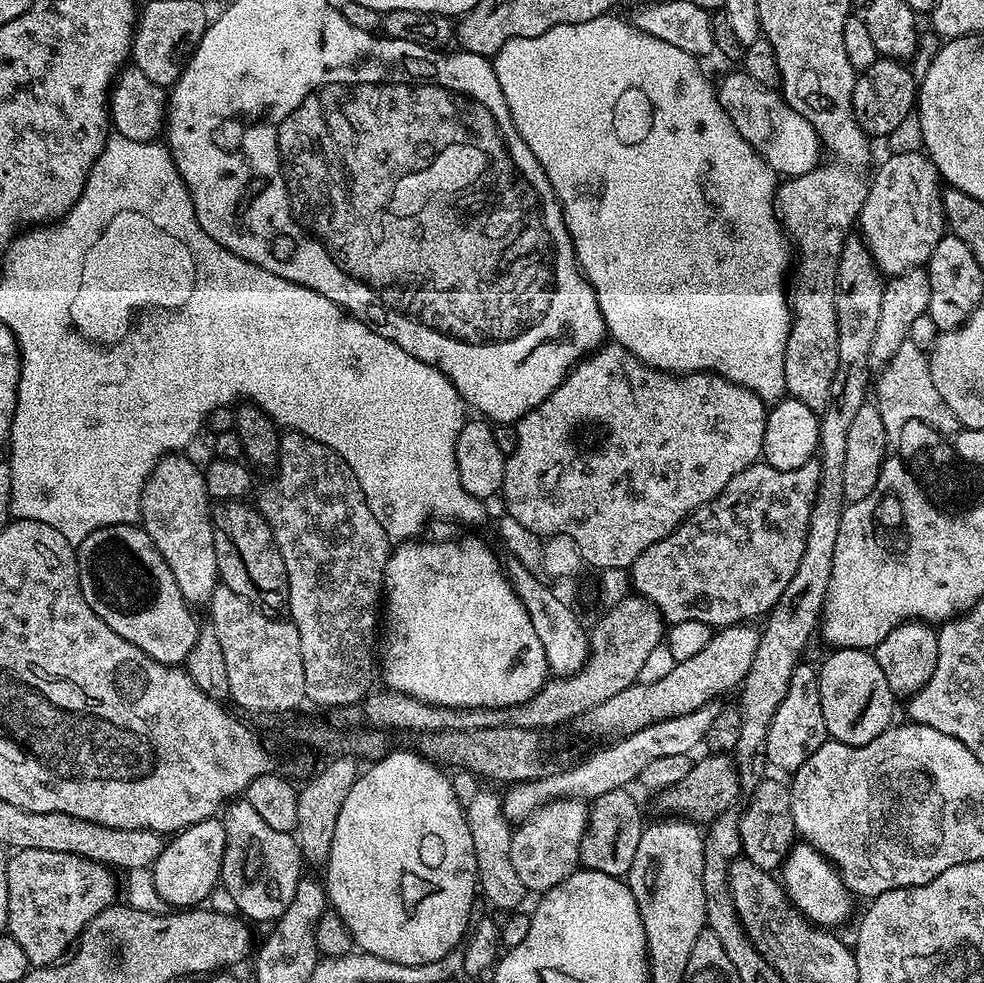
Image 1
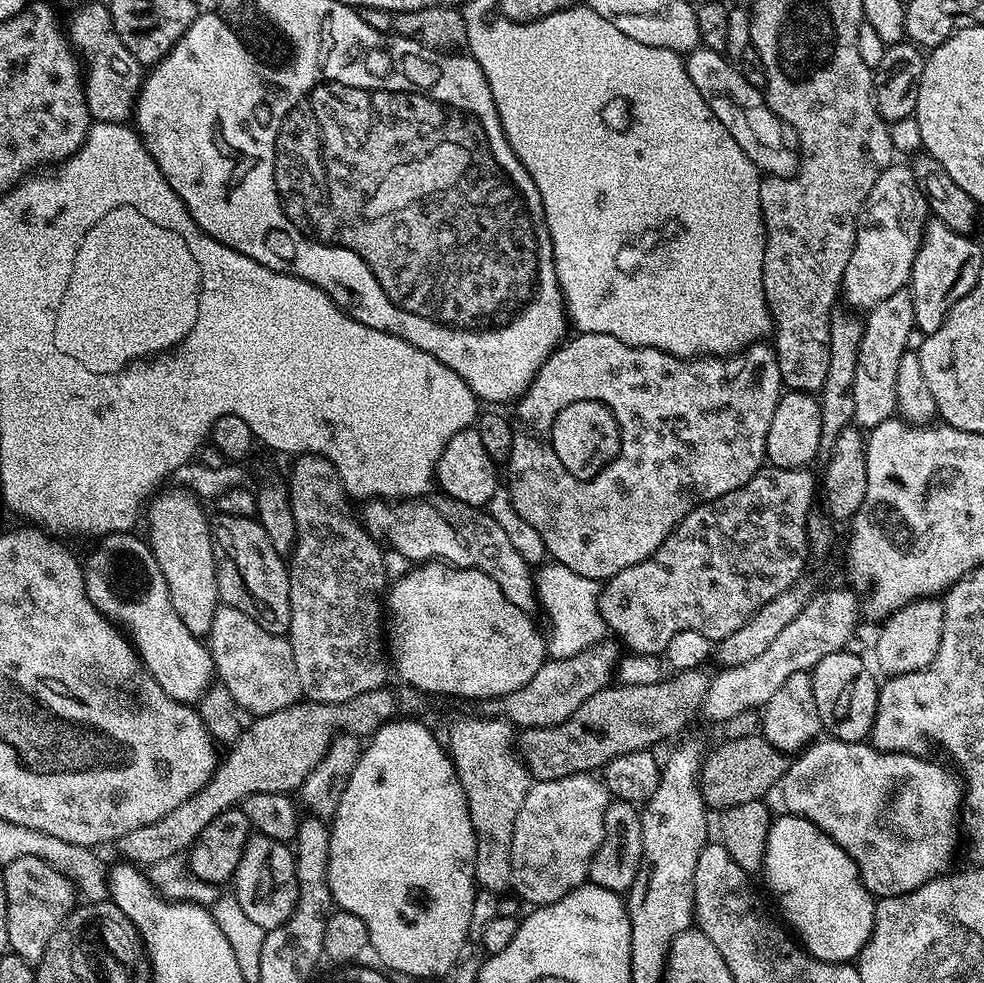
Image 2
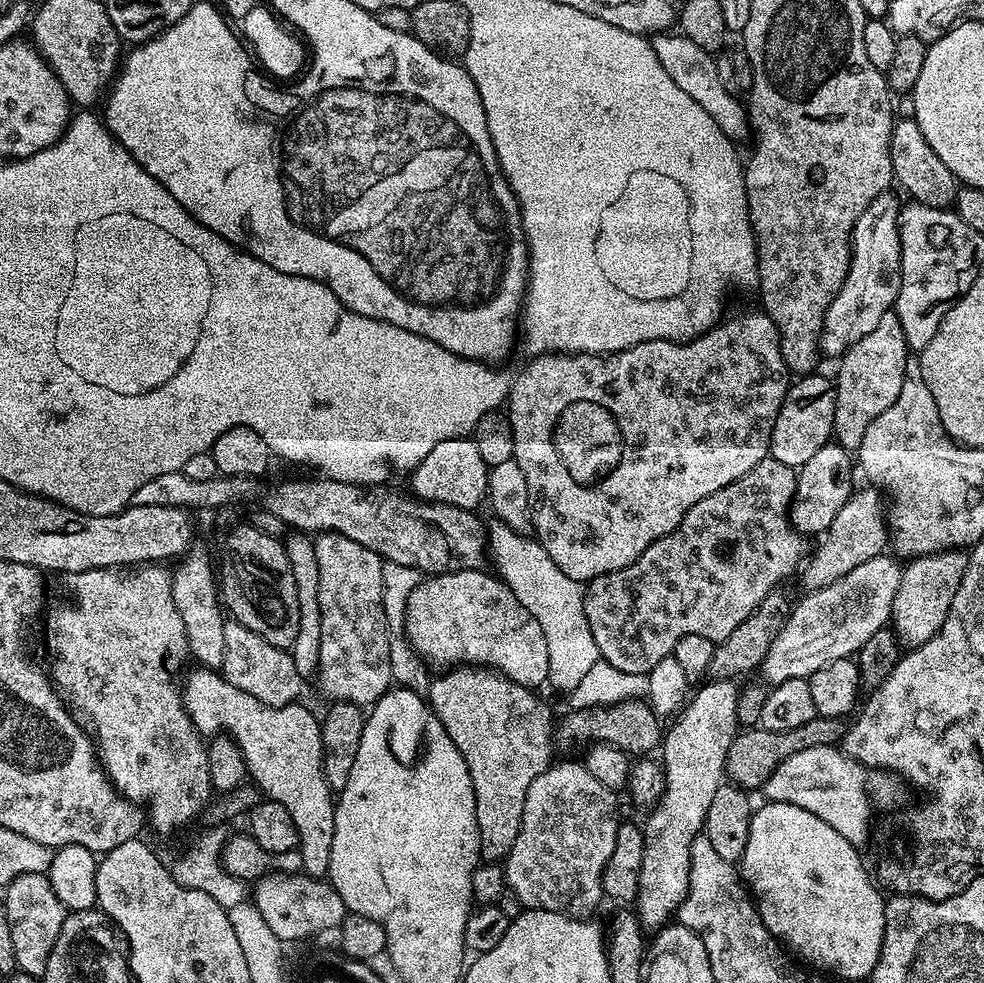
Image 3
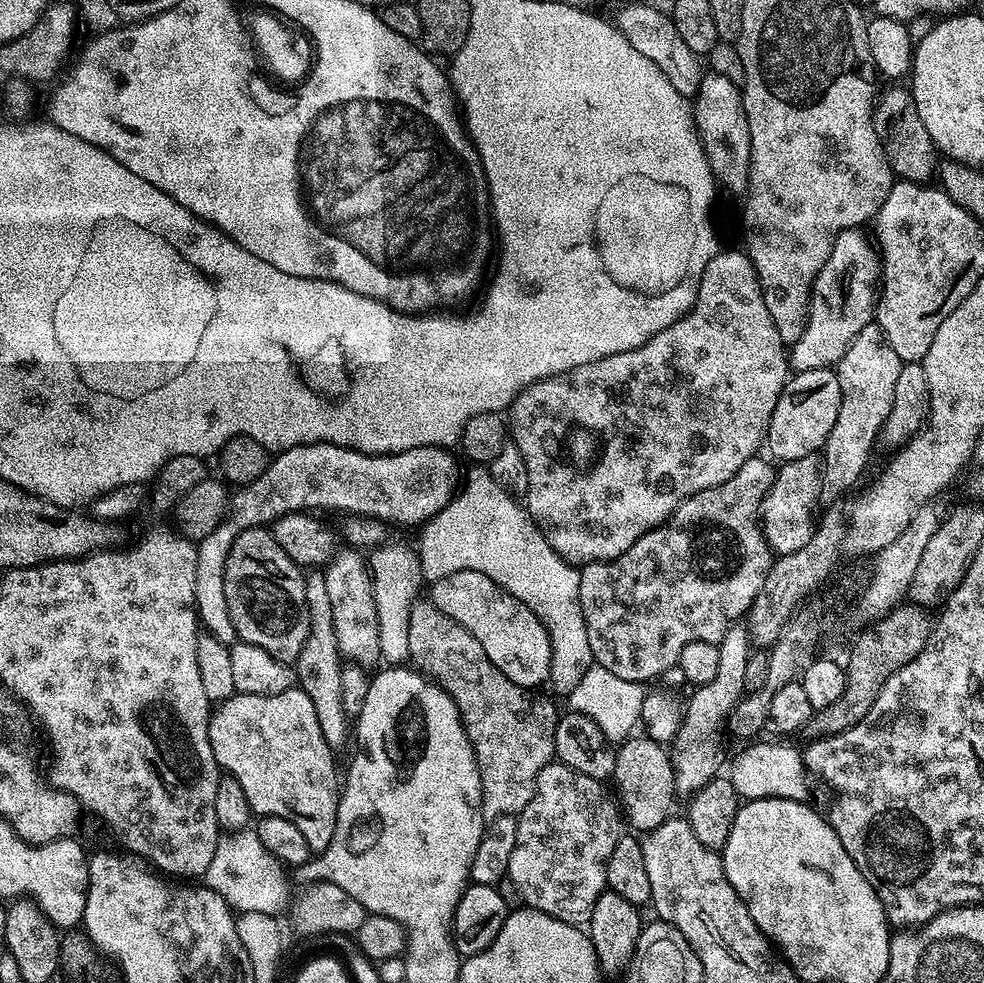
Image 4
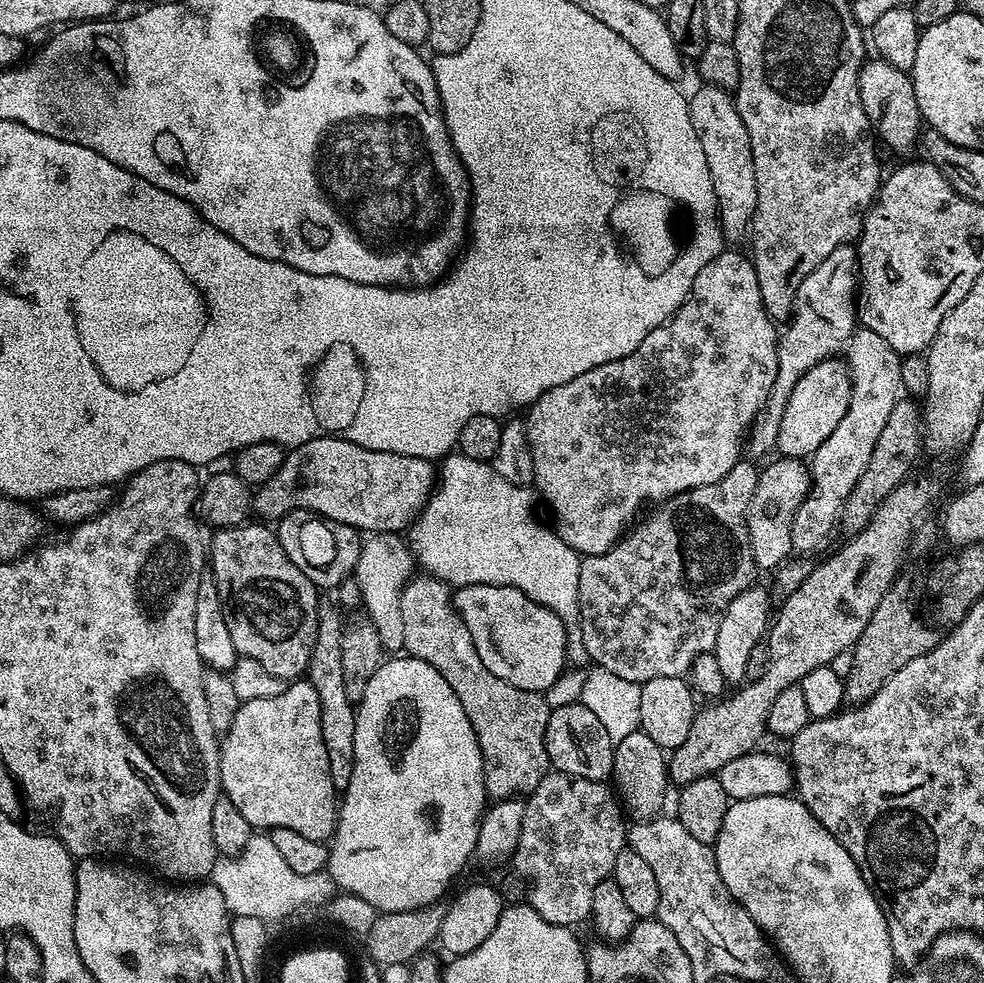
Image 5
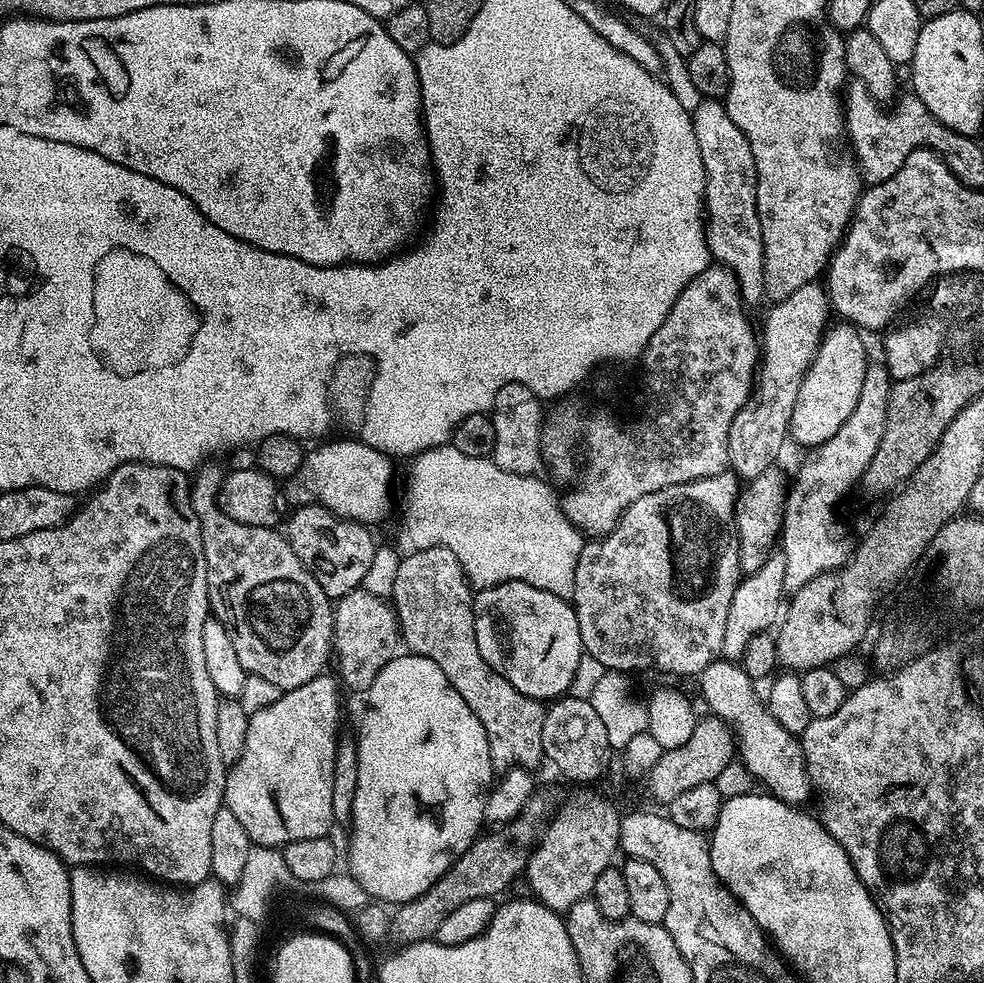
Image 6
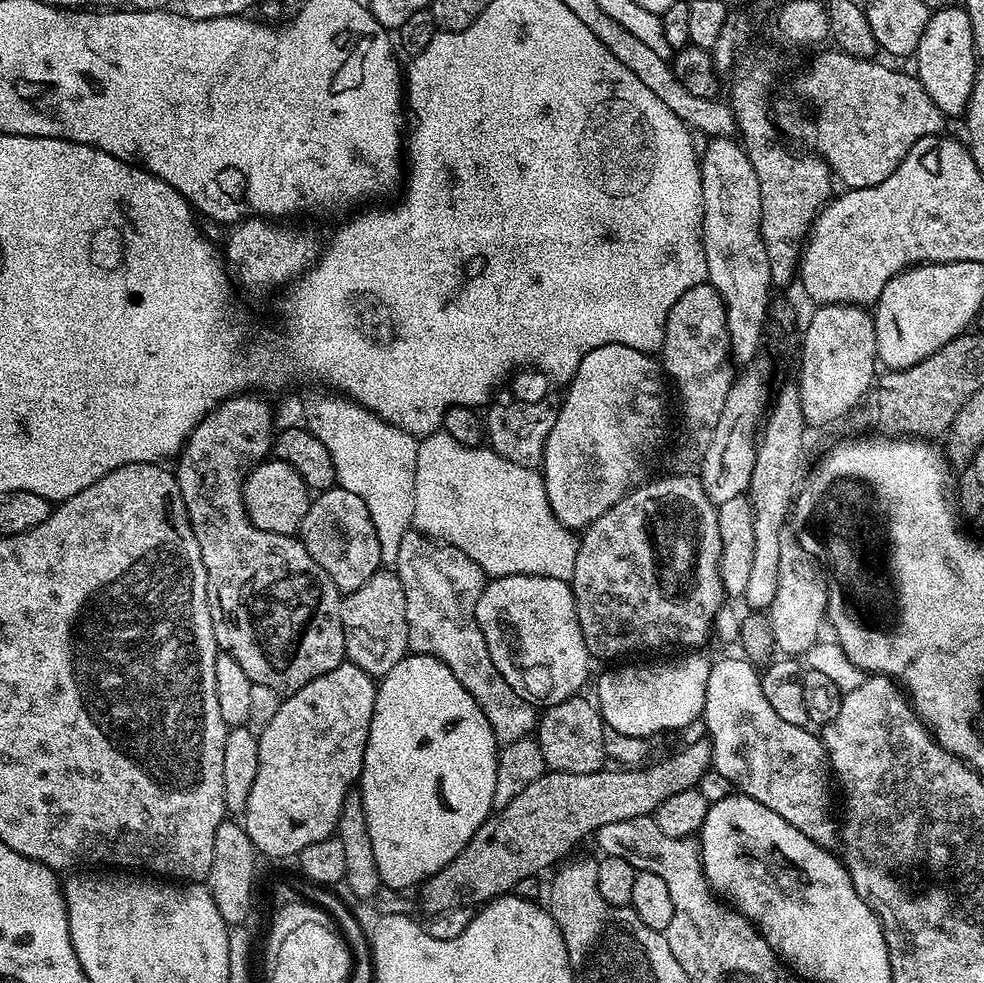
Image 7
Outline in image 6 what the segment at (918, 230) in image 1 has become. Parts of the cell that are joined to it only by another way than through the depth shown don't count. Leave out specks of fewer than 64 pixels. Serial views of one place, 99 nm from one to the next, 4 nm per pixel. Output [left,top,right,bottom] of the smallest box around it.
[728,282,830,482]

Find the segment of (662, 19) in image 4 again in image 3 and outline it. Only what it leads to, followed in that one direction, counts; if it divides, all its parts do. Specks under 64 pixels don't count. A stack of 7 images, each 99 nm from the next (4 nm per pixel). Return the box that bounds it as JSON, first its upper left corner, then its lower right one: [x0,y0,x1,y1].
[650,32,750,142]

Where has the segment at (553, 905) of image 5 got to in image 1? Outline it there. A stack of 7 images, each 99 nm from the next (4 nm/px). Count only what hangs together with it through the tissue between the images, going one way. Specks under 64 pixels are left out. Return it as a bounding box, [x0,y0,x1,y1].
[510,800,588,892]

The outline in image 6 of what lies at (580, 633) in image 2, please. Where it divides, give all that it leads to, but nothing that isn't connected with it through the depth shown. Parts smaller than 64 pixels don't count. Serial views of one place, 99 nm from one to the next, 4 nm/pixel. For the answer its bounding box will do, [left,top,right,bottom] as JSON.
[408,443,586,597]

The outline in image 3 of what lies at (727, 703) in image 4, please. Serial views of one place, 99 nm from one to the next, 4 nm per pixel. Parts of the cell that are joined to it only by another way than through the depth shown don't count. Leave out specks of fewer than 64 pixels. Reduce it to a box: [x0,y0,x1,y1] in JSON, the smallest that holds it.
[634,679,738,930]

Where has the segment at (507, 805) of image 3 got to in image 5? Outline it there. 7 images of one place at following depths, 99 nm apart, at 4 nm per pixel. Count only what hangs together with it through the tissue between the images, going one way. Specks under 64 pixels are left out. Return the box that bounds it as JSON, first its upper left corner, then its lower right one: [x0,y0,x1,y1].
[401,575,550,801]

